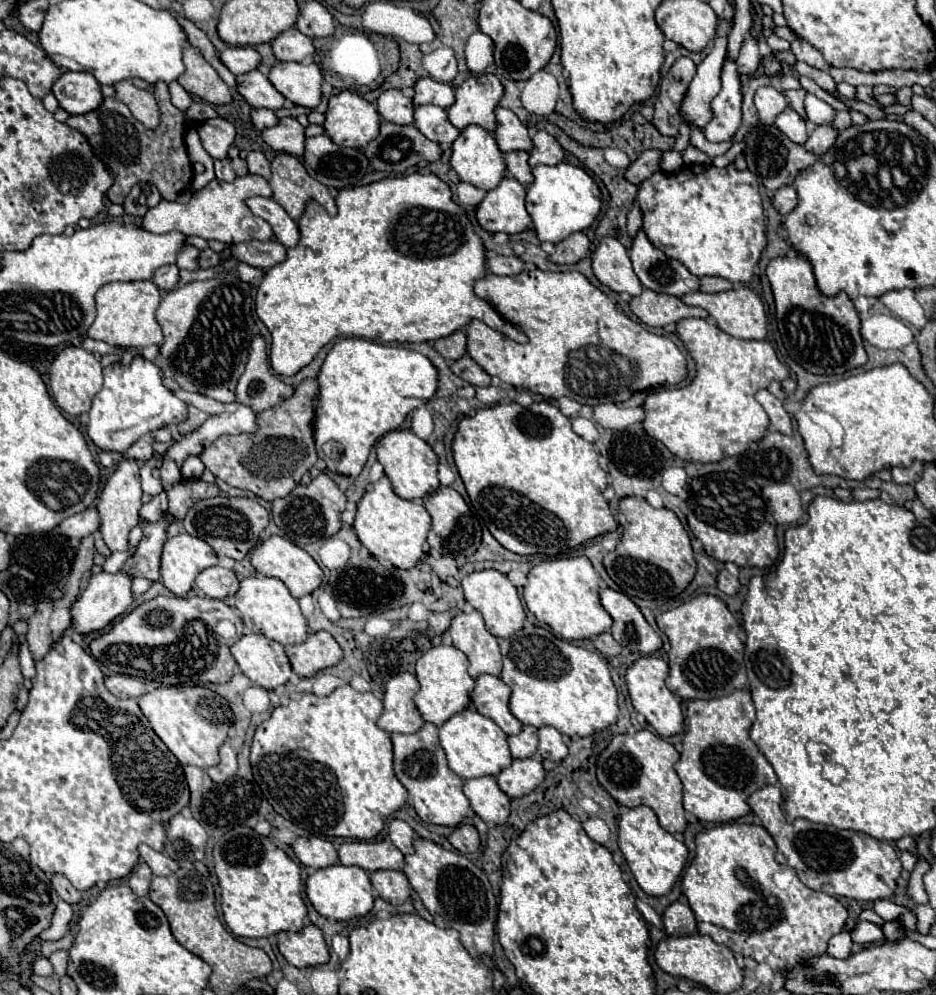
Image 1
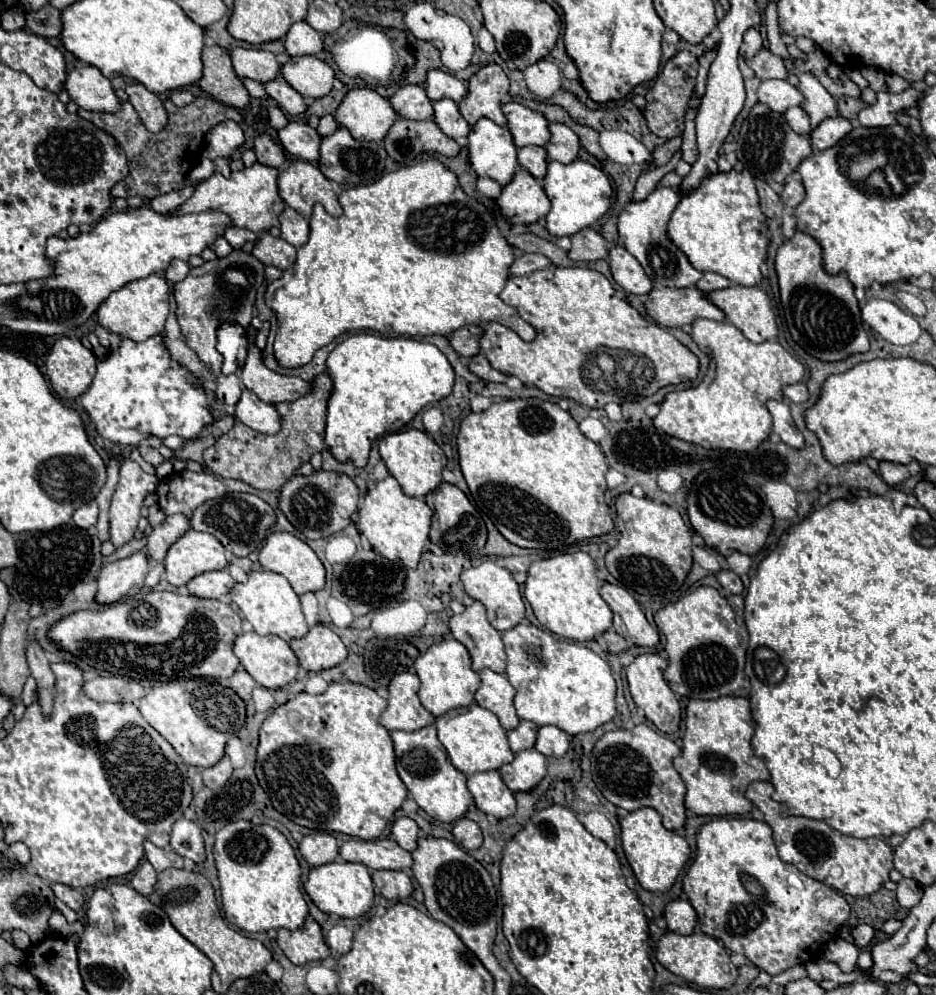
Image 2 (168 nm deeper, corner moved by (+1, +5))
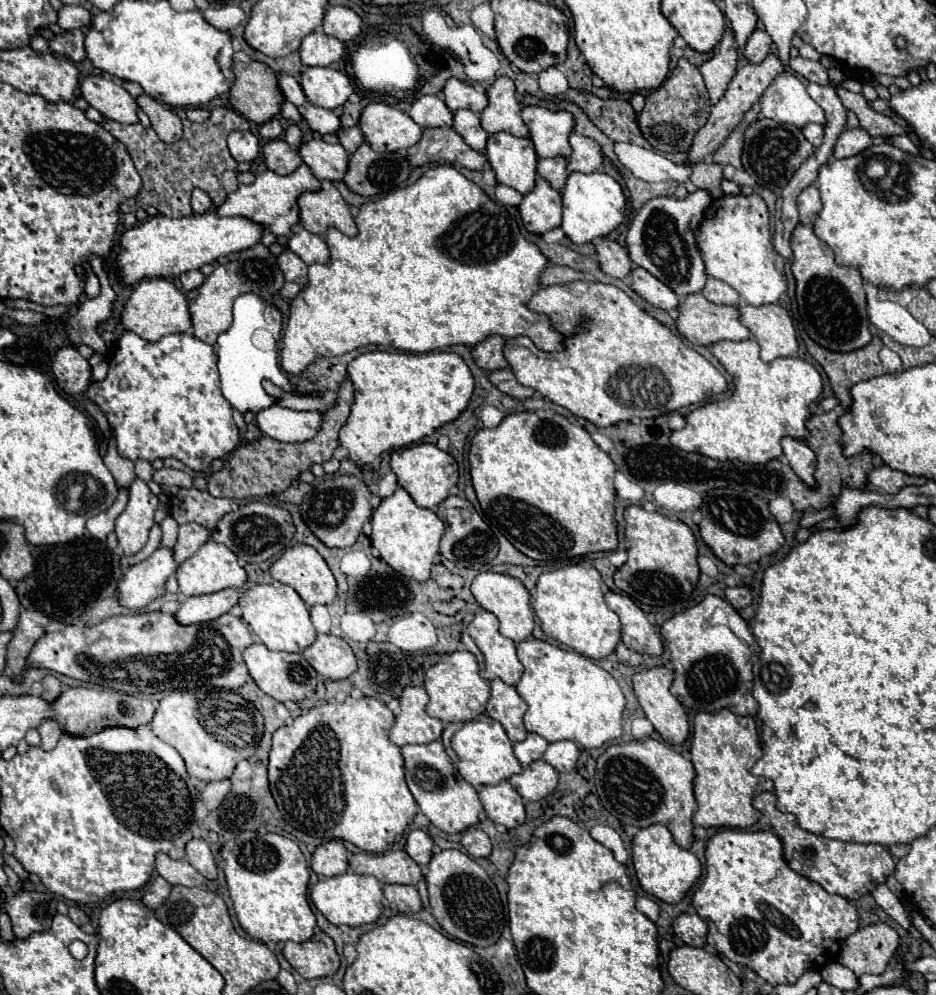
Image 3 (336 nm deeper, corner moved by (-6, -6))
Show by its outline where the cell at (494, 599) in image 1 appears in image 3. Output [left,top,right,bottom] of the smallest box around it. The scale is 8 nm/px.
[471,572,535,642]

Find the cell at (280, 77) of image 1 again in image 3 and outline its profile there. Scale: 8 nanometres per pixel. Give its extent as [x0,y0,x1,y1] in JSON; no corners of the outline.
[299,68,353,110]

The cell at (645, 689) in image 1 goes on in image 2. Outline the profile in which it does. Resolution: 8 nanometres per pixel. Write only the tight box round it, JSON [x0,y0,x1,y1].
[626,655,680,733]

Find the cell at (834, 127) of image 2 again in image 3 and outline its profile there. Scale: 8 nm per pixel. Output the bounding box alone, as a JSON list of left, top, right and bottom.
[833,128,873,158]

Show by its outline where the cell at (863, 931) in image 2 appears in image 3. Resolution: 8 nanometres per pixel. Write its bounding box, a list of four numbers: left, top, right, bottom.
[839,924,899,976]

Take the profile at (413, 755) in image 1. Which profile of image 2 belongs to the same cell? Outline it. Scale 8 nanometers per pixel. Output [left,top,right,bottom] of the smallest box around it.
[390,725,472,823]

